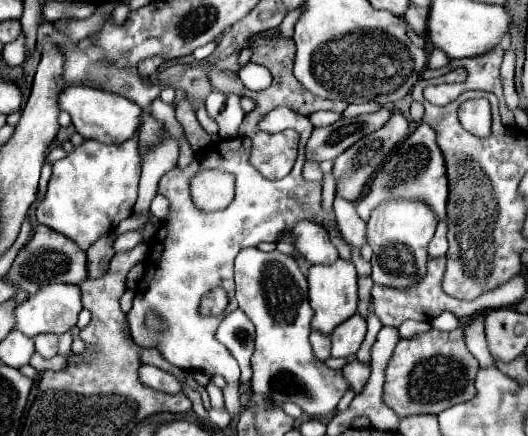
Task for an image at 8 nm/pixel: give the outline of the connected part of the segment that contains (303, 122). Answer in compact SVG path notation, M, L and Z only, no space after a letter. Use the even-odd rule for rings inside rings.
M279 106L269 112L261 119L259 123L261 130L267 133L278 133L287 128L293 128L299 132L301 142L299 142L299 156L297 162L293 166L293 170L283 178L283 180L267 180L261 176L261 172L249 162L251 158L251 140L245 136L239 138L227 138L220 140L215 145L205 150L203 154L195 155L195 162L192 162L187 168L180 169L177 166L165 174L158 186L158 193L163 195L170 203L169 218L161 224L161 228L157 230L157 234L151 238L151 246L155 250L149 250L149 258L147 258L147 270L143 280L137 286L137 294L133 300L133 308L127 314L129 326L131 326L131 336L135 340L137 346L147 346L147 348L157 348L161 352L161 356L171 362L177 368L183 370L203 370L207 374L221 374L227 380L225 386L225 408L227 412L233 416L239 416L241 412L241 394L239 394L239 364L235 360L235 356L215 338L215 332L223 320L223 316L199 316L199 300L203 294L207 294L211 288L221 286L227 290L229 294L229 308L227 312L237 310L237 300L235 298L235 282L234 282L234 260L237 252L241 248L247 246L257 246L259 242L279 242L283 234L293 230L295 220L313 220L317 224L325 224L325 222L335 222L333 212L323 212L321 208L321 184L315 182L305 182L301 176L301 168L305 162L305 144L307 138L313 132L313 126L309 122L307 116L301 116L297 112L293 112L291 108ZM199 170L219 170L219 172L227 172L235 176L235 200L219 212L205 212L201 208L197 208L191 200L192 177ZM149 312L153 312L155 316L159 316L159 320L163 322L163 330L161 332L151 332L149 328L145 328L145 320L149 316Z

